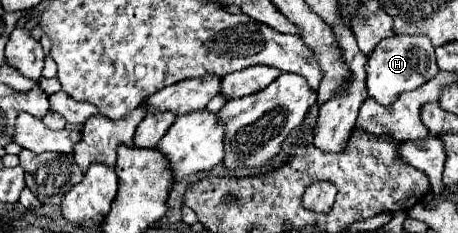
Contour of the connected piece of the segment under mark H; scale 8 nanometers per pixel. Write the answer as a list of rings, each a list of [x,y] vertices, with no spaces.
[[[393,35],[389,39],[383,39],[371,53],[365,65],[367,77],[367,91],[369,97],[373,97],[379,105],[389,105],[397,101],[397,97],[405,91],[413,91],[433,79],[433,75],[439,73],[437,61],[435,61],[435,49],[427,37],[421,35]]]

